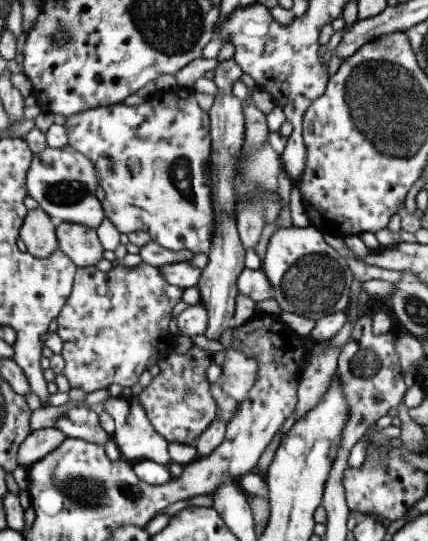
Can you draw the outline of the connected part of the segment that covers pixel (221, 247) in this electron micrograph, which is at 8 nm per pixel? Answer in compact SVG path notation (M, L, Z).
M230 58L217 62L212 79L217 87L213 104L208 111L209 178L211 178L211 202L213 202L213 235L211 235L207 263L201 269L199 280L194 285L199 291L199 303L207 314L207 327L203 331L203 336L207 340L218 340L221 332L231 326L237 294L235 280L244 268L244 247L239 241L236 219L233 216L235 198L233 195L233 172L235 172L237 154L239 154L245 133L245 121L240 99L231 94L231 85L239 79L242 73L242 69Z

